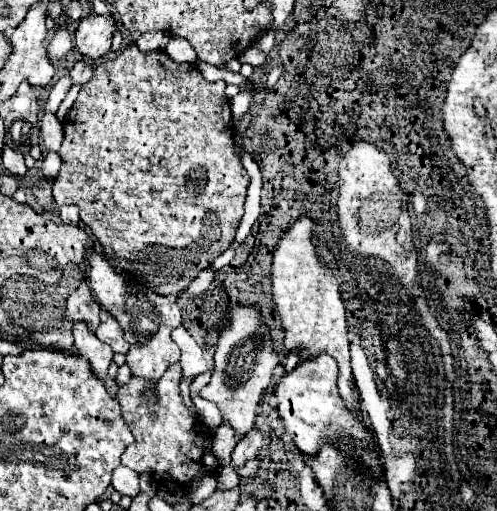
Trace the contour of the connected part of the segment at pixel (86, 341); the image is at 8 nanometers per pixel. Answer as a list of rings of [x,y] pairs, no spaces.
[[[83,321],[73,325],[73,337],[75,337],[77,353],[91,363],[93,373],[101,379],[109,377],[107,369],[109,369],[109,363],[113,361],[111,347],[107,343],[103,343]]]

